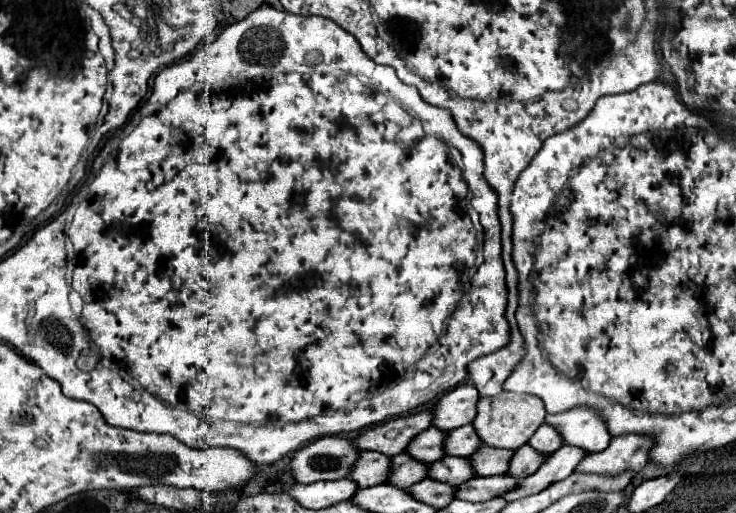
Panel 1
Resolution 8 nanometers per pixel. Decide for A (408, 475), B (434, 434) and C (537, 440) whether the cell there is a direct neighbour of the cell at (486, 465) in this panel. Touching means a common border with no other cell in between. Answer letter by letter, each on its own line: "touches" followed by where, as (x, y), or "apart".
A: apart
B: apart
C: apart

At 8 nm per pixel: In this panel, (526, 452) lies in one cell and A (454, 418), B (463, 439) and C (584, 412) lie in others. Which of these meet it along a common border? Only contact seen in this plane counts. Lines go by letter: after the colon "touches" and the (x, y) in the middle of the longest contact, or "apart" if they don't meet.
A: apart
B: apart
C: apart

